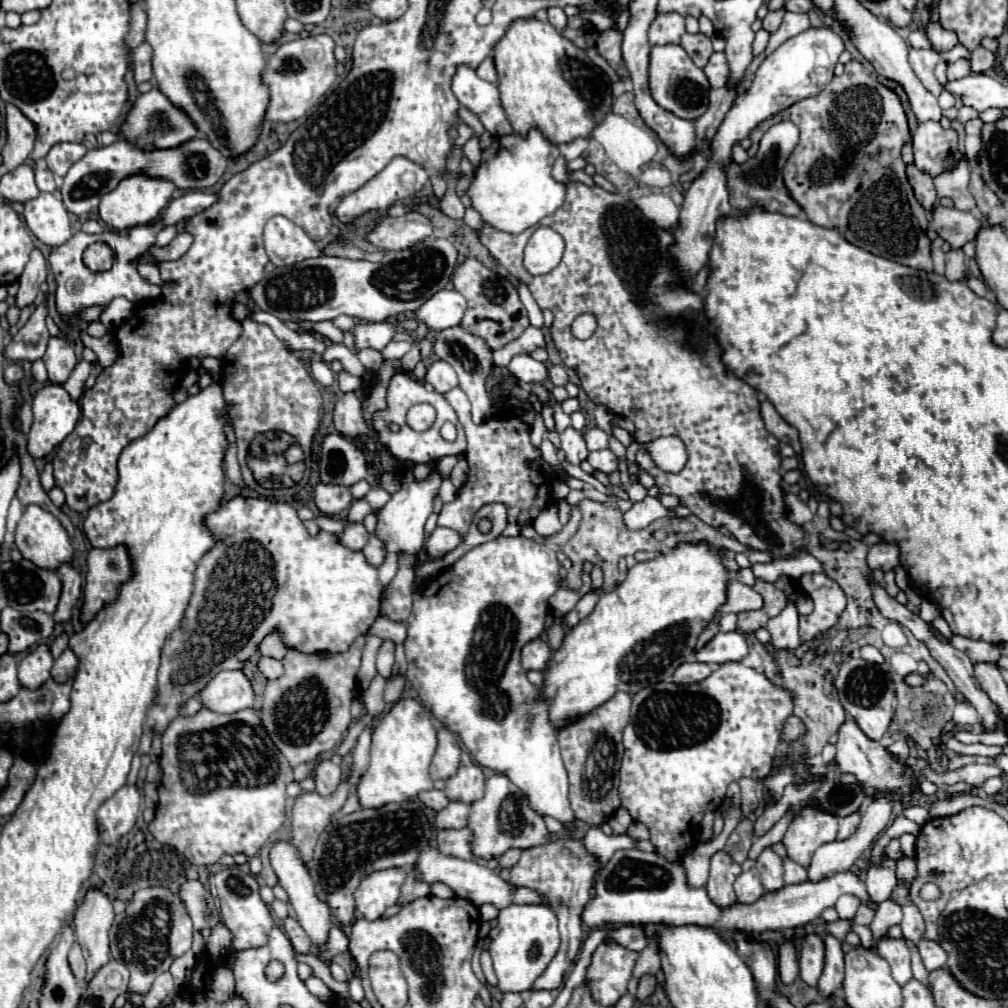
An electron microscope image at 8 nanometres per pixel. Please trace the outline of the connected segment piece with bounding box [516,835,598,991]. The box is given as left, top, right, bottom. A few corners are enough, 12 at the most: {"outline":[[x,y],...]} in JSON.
{"outline":[[574,835],[526,849],[516,887],[548,899],[562,939],[532,989],[564,983],[596,859]]}

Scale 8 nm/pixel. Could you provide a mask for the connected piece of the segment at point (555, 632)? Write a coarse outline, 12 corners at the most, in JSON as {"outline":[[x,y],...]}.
{"outline":[[552,623],[548,633],[548,643],[558,649],[564,639],[564,627]]}

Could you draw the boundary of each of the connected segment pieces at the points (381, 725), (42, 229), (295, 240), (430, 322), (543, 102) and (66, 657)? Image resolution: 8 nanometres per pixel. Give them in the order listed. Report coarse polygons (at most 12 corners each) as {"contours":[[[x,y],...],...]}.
{"contours":[[[400,699],[374,727],[362,809],[432,789],[436,729]],[[56,193],[24,203],[28,229],[46,245],[70,239],[70,217]],[[286,217],[264,227],[264,247],[276,265],[322,255],[318,243]],[[442,289],[412,315],[428,329],[460,325],[466,299]],[[536,17],[496,43],[516,133],[560,145],[612,109],[608,75]],[[68,649],[56,659],[52,677],[66,681],[74,675],[78,659]]]}

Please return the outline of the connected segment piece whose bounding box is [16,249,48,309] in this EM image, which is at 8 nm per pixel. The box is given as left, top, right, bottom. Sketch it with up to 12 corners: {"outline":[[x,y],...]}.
{"outline":[[34,249],[22,277],[16,307],[38,299],[48,273],[46,259]]}

